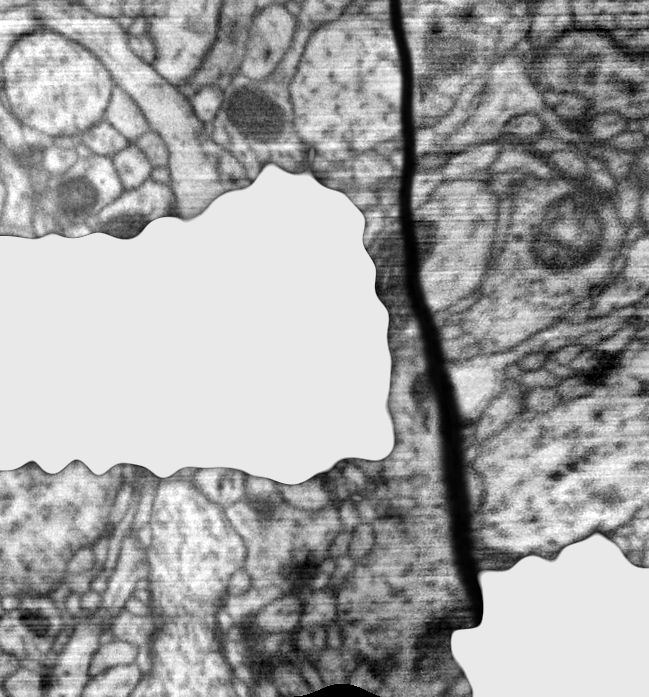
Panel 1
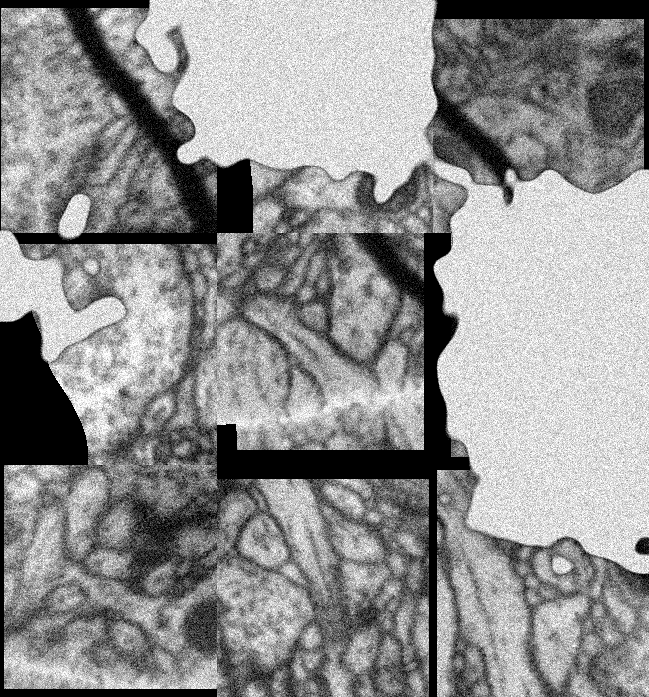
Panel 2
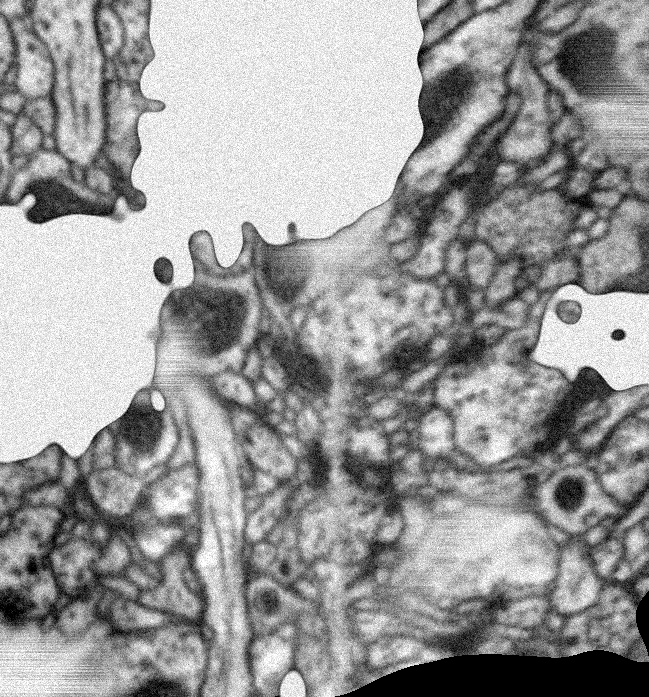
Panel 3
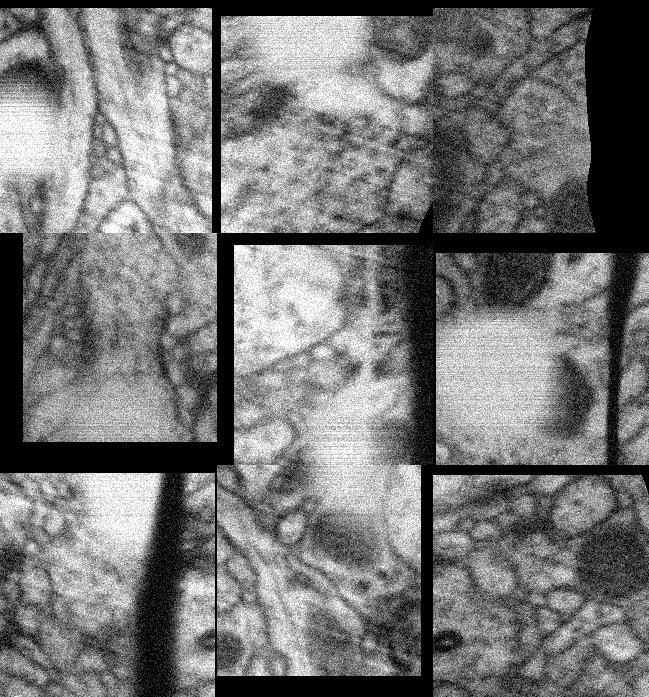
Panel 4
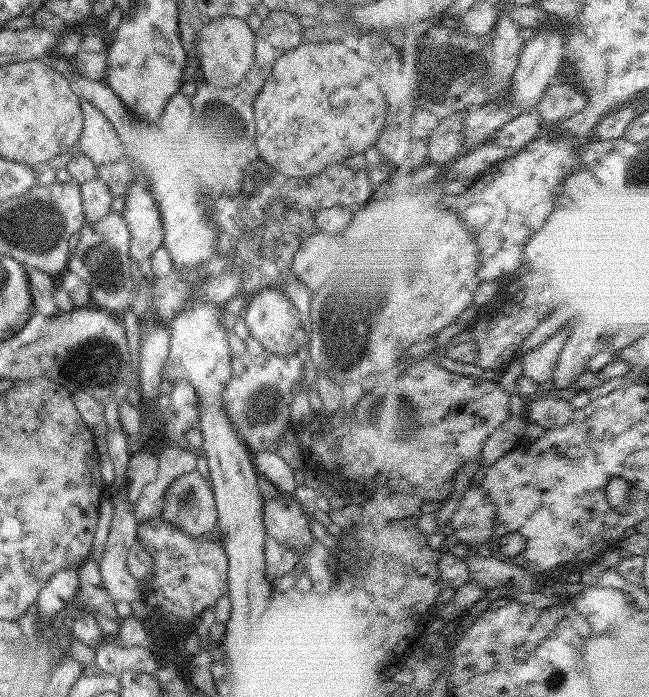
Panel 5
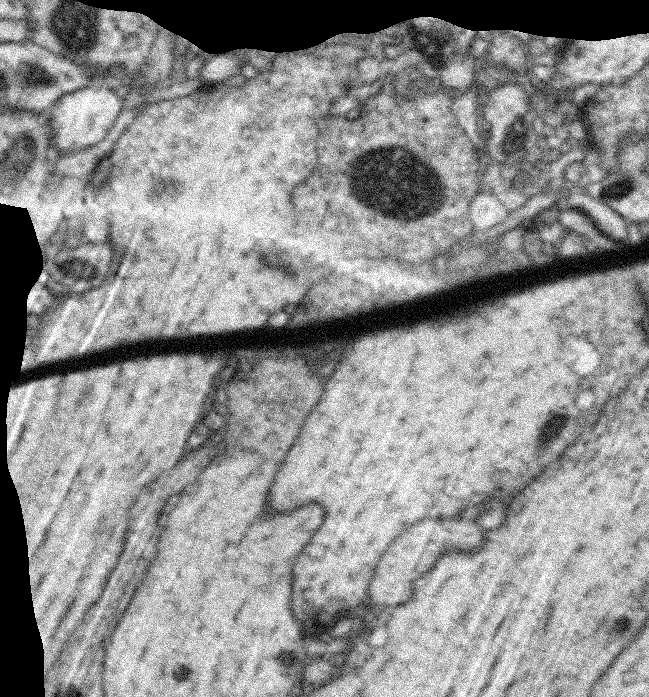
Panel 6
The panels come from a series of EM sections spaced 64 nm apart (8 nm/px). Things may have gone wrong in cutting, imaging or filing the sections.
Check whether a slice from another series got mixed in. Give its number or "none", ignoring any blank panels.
6

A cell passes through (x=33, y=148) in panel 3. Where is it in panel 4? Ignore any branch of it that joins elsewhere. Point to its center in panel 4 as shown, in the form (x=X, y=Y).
(x=223, y=590)

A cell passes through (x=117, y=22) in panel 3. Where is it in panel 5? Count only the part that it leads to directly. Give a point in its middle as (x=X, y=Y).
(x=176, y=123)

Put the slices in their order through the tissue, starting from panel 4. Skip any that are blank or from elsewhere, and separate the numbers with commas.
4, 1, 2, 5, 3

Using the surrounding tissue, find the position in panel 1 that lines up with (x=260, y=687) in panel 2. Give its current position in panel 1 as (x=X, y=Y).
(x=187, y=627)

